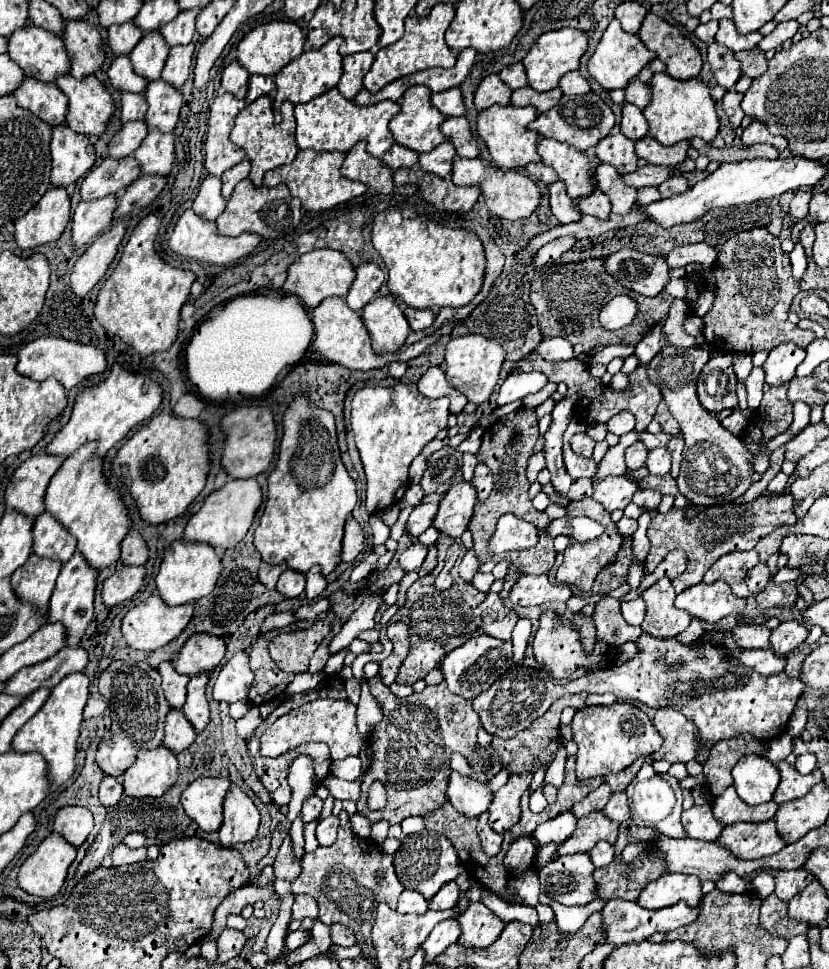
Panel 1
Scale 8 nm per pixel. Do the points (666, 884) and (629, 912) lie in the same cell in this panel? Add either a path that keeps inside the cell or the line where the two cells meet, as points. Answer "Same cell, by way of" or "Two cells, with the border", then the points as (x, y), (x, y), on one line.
Two cells, with the border (636, 902), (641, 907), (650, 910), (664, 909), (680, 903), (687, 904), (688, 908), (697, 907)

